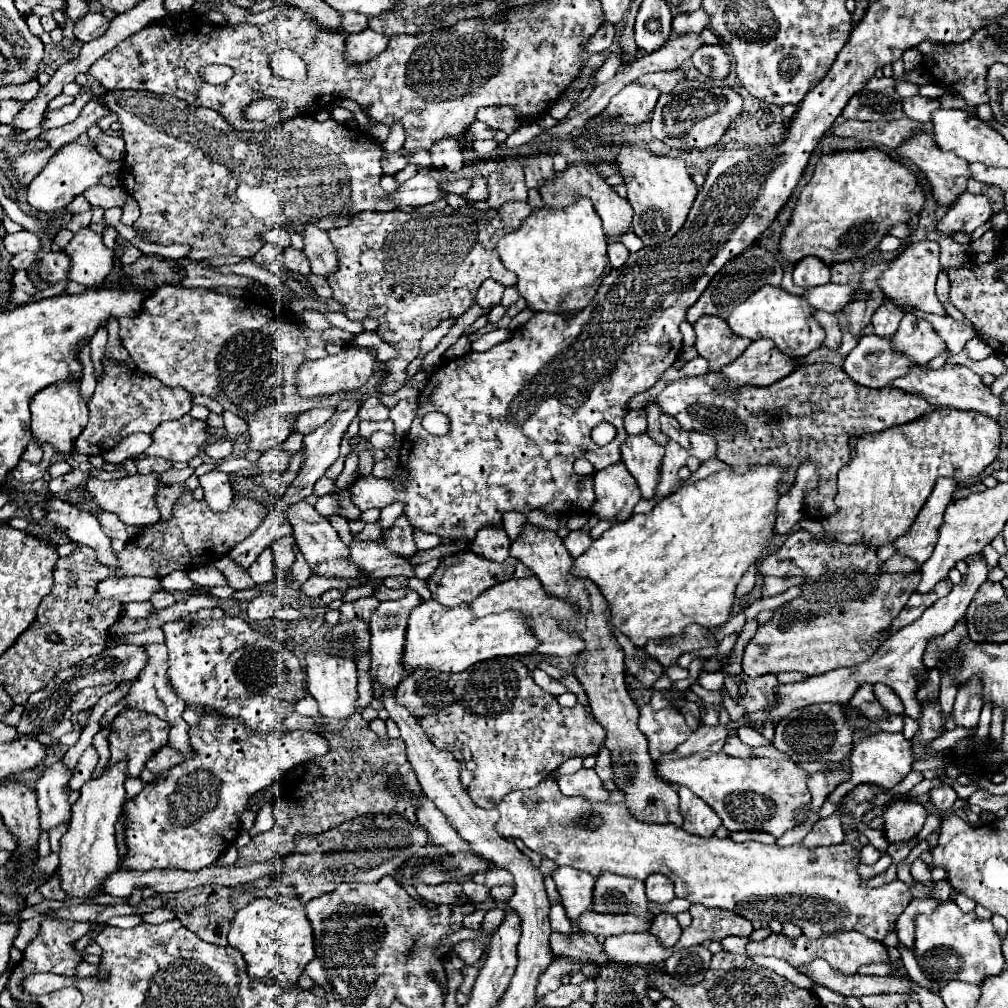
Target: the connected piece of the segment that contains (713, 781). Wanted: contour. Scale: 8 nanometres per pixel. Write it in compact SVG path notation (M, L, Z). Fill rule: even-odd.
M700 752L692 756L664 754L656 764L656 774L660 774L660 778L664 778L670 784L688 786L696 796L704 798L704 802L716 810L716 814L722 820L722 826L728 832L768 832L774 838L780 838L786 830L792 830L806 822L816 824L820 820L820 814L810 810L810 774L790 758L738 758L728 756L724 752ZM798 810L802 810L804 814L802 822L796 820Z

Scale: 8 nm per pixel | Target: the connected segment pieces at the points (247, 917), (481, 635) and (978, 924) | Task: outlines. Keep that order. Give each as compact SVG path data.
M272 898L252 900L234 916L228 944L242 952L248 964L248 976L280 986L294 984L304 972L304 966L314 958L314 934L304 910L284 908Z
M436 600L422 602L408 618L408 632L404 644L404 666L408 672L414 668L434 668L442 672L462 672L468 666L494 658L494 656L516 656L536 652L540 640L532 634L528 618L518 610L500 614L488 614L476 618L470 604L446 608Z
M954 900L940 902L932 914L918 914L914 918L916 942L914 956L924 976L936 982L962 980L980 984L988 976L1004 970L1004 956L1000 950L1000 936L994 932L992 922L978 920L974 912L964 914Z

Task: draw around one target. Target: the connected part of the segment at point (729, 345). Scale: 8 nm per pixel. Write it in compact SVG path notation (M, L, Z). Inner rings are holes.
M704 316L694 326L696 350L708 360L710 370L718 372L722 366L734 362L752 340L732 334L728 324L716 316Z

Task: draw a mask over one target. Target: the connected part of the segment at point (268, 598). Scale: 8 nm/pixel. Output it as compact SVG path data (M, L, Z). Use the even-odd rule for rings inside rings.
M260 594L248 602L246 612L250 620L266 620L266 618L272 618L280 606L282 604L274 594Z

